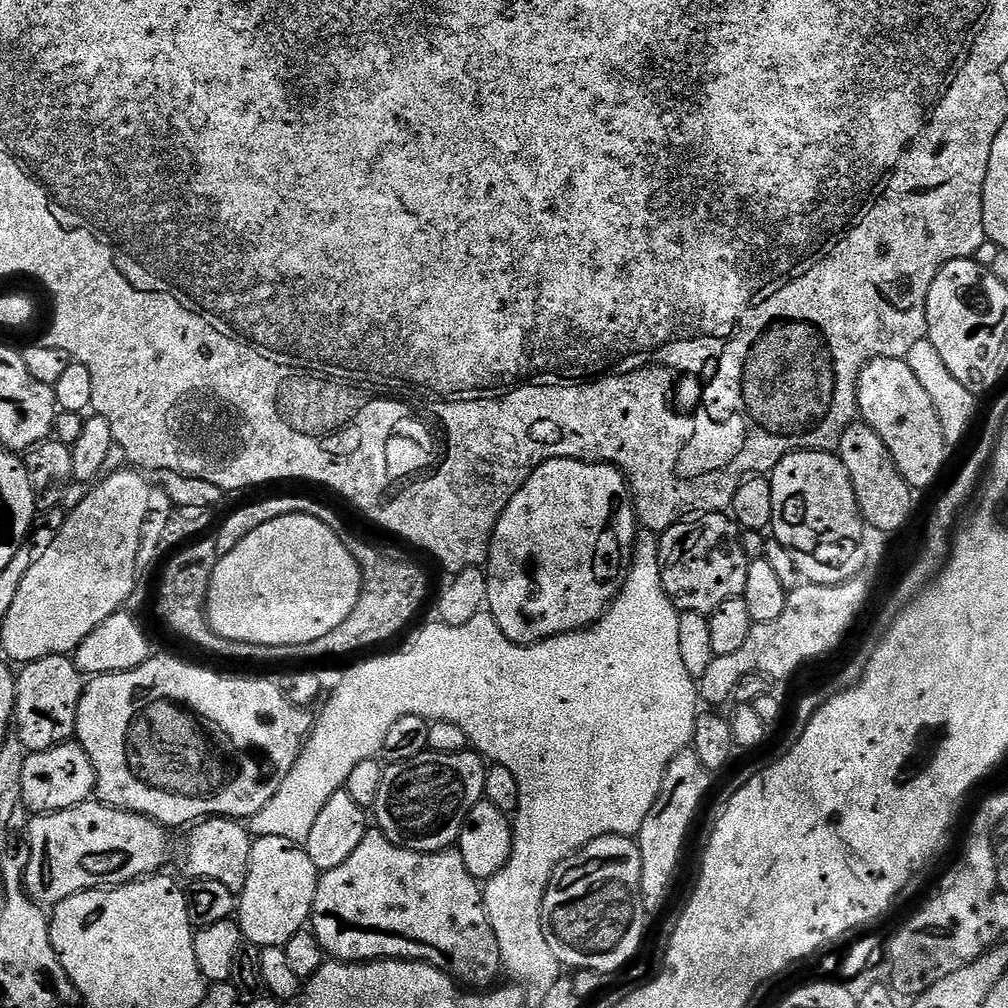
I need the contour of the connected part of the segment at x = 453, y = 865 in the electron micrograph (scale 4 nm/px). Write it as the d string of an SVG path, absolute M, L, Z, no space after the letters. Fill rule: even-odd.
M370 830L362 838L358 850L342 862L342 866L334 866L334 870L321 875L316 893L314 894L314 906L310 917L310 931L318 938L318 942L324 948L325 953L331 959L345 962L367 962L369 960L420 960L423 964L433 964L435 968L443 968L453 980L472 990L488 990L497 983L496 975L501 975L500 951L498 950L498 938L494 938L494 930L490 926L490 918L486 914L484 905L484 893L481 881L472 877L470 870L466 870L466 862L462 862L459 851L445 850L443 852L415 852L409 848L403 848L400 844L390 842L383 832Z

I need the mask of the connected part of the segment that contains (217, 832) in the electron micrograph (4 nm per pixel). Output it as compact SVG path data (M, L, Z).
M205 818L189 831L193 832L184 840L184 872L189 881L213 880L222 882L222 886L231 892L244 891L254 837L245 825L243 828L240 824L243 823L236 818Z

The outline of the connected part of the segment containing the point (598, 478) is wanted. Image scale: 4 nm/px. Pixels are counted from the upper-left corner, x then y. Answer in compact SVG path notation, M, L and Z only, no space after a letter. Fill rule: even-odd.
M548 460L542 466L533 468L530 478L514 494L514 498L506 506L506 510L498 518L496 529L492 535L492 545L488 547L486 575L488 577L487 611L492 613L494 622L506 634L508 640L515 644L536 644L540 640L548 640L552 636L561 636L567 632L577 632L579 628L590 628L605 612L609 604L616 599L620 587L628 577L628 569L632 567L632 553L638 539L638 521L636 506L632 499L632 490L628 479L615 464L594 464L587 460Z

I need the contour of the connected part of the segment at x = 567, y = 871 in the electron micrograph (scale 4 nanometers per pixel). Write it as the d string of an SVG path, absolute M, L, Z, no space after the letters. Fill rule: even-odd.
M603 836L594 842L590 842L582 850L575 852L570 858L566 858L556 867L554 874L548 883L546 898L542 902L542 930L546 934L546 942L550 942L550 950L554 950L554 958L560 960L561 965L568 970L583 970L585 972L616 972L623 964L628 964L636 956L640 943L644 940L644 898L640 894L642 882L642 858L640 857L640 845L635 839L627 836Z

